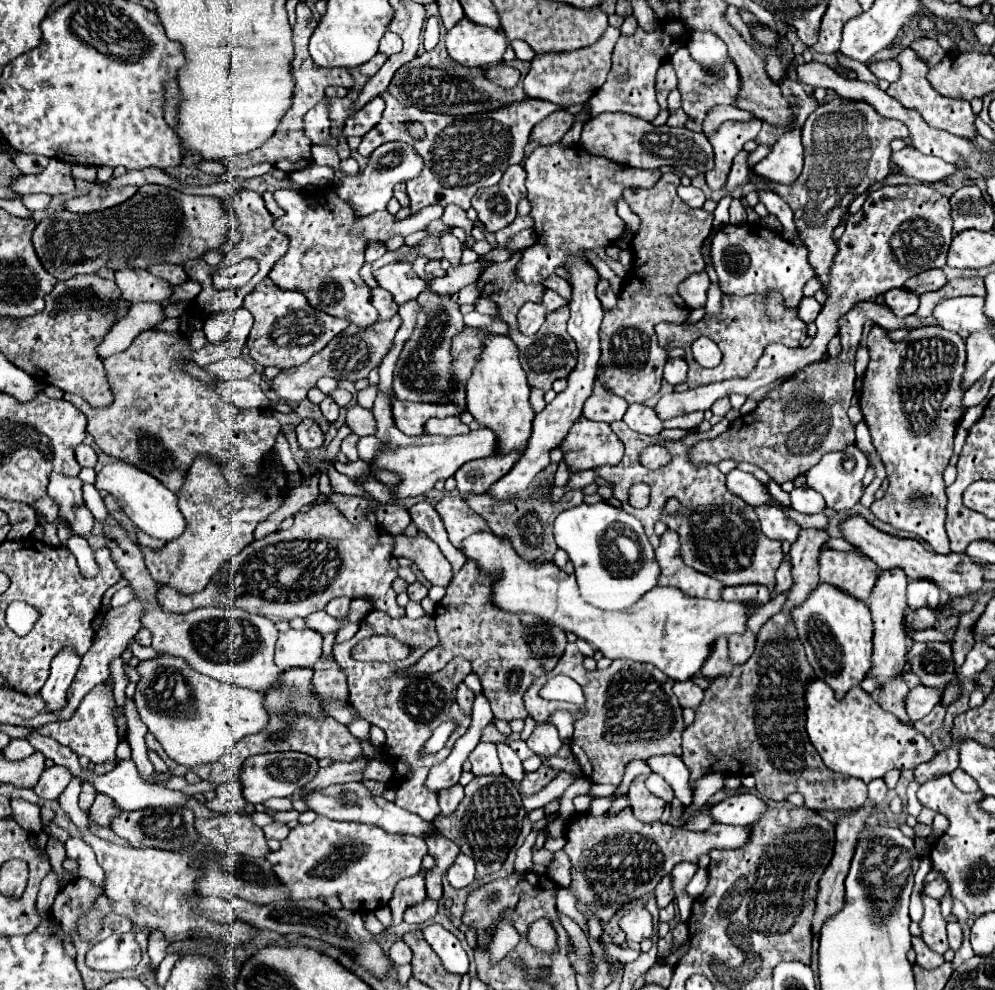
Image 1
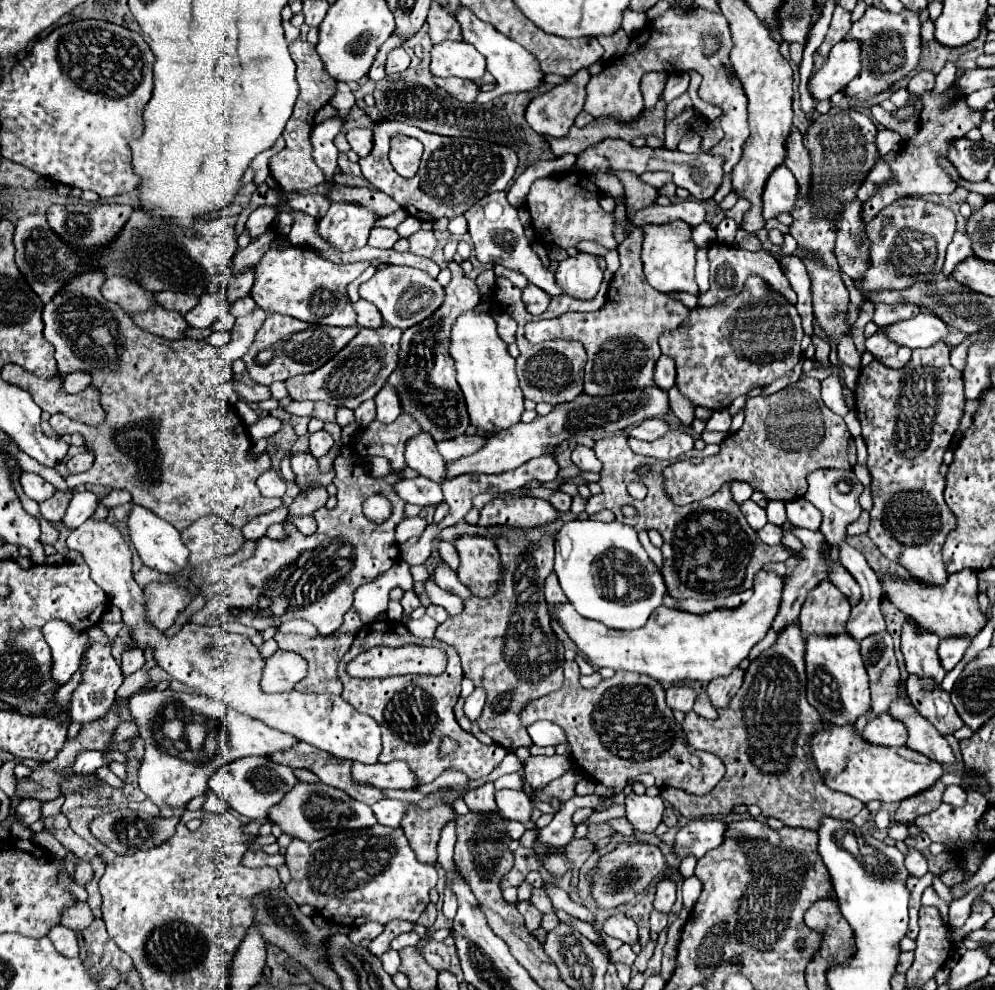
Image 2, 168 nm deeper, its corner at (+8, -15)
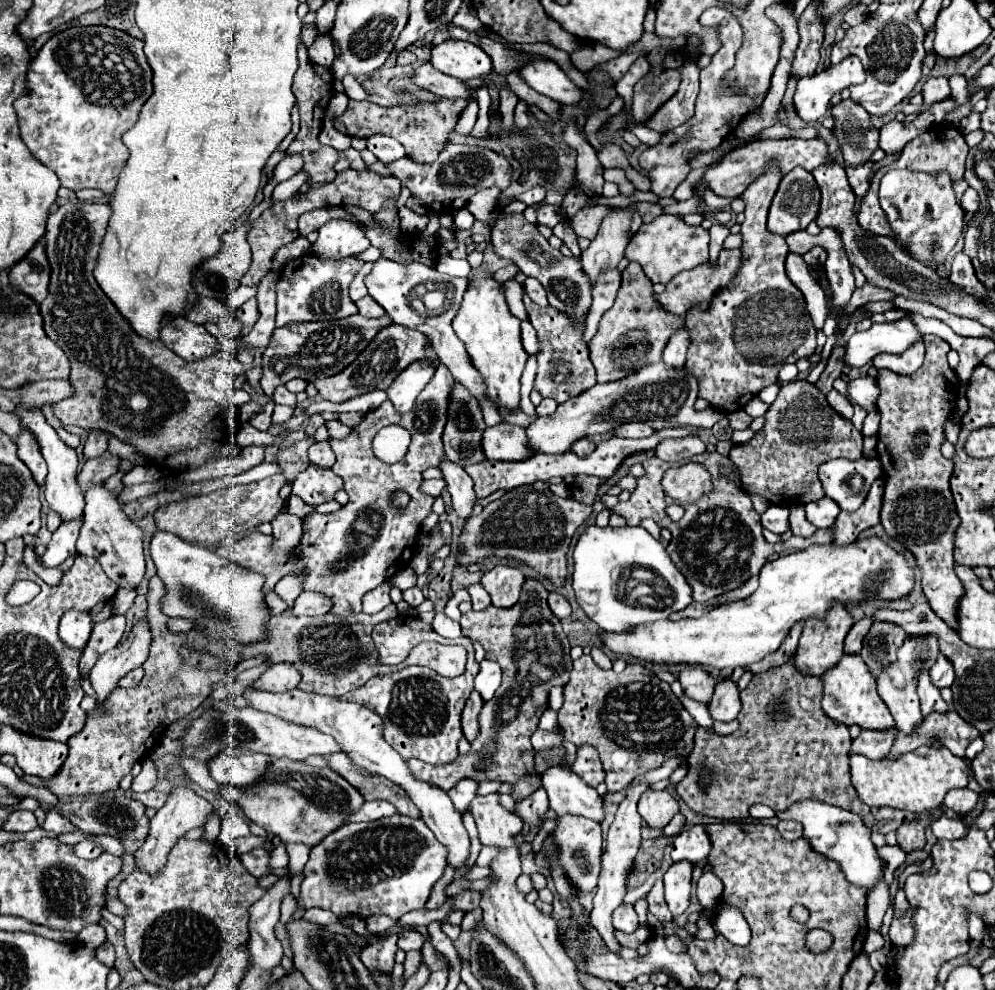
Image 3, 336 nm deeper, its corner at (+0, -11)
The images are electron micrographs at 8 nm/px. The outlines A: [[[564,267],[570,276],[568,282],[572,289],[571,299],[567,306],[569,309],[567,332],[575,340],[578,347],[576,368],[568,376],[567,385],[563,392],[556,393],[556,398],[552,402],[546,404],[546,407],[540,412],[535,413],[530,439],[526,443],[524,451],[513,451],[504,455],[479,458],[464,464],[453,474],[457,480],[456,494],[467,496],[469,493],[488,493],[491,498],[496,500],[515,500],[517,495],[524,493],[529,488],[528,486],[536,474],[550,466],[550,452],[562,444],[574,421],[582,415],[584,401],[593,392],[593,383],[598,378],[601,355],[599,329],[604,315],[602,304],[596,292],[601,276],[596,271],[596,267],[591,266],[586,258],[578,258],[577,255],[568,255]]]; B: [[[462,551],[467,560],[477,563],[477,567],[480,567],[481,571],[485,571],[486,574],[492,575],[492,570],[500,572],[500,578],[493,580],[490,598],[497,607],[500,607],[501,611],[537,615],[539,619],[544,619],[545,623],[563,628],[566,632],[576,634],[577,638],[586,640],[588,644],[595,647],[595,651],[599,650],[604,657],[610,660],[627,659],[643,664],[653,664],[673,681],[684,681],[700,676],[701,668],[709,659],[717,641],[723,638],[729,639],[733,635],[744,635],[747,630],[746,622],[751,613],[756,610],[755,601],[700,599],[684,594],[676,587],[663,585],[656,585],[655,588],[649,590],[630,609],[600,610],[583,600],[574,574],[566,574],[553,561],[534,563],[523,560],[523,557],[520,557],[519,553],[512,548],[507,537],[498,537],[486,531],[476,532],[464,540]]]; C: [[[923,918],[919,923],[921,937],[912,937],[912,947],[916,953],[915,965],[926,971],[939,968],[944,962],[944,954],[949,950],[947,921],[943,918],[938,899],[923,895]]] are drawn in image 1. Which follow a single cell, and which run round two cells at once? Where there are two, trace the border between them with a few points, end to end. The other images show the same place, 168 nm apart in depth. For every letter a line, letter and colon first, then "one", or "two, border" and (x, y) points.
A: two, border (523, 451), (515, 464), (487, 489), (488, 492)
B: one
C: two, border (921, 936), (921, 939), (931, 949), (942, 956)

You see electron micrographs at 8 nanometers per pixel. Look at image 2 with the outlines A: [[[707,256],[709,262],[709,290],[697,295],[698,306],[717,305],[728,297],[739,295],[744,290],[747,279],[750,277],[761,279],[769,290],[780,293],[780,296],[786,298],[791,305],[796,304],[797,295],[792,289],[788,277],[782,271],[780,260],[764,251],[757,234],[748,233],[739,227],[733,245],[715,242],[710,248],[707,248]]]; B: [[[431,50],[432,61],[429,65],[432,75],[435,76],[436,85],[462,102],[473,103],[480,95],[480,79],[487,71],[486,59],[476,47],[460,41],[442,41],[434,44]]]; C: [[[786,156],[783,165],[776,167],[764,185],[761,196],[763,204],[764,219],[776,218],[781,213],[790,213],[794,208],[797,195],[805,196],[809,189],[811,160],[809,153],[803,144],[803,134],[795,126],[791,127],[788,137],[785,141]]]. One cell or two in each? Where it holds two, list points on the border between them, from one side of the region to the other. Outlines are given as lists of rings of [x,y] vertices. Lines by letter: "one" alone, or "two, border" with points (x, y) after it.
A: two, border (732, 245), (741, 246), (752, 251), (762, 249)
B: two, border (435, 78), (457, 76), (473, 80), (477, 83)
C: two, border (783, 165), (793, 175), (798, 185), (799, 193)

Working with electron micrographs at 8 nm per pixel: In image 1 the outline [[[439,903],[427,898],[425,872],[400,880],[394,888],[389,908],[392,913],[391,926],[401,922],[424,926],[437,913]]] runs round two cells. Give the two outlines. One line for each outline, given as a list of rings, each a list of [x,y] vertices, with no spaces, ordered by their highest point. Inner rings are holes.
[[[425,872],[400,880],[396,884],[392,899],[389,902],[389,908],[392,913],[392,923],[390,923],[389,927],[401,924],[404,911],[407,908],[411,908],[412,905],[426,900],[426,898]]]
[[[435,900],[420,901],[419,904],[407,908],[403,914],[403,922],[410,925],[424,926],[437,913],[439,903]]]

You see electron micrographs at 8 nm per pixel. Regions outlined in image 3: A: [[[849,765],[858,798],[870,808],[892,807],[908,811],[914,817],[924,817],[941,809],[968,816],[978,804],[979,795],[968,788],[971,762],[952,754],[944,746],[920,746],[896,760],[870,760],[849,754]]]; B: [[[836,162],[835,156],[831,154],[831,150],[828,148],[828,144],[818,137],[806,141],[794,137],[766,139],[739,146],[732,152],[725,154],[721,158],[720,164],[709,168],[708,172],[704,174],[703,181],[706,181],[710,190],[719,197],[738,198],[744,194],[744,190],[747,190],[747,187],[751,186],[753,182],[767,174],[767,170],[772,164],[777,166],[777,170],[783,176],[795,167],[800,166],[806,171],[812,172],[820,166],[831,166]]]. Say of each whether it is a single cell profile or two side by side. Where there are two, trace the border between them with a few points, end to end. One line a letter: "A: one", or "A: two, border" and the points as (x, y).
A: two, border (967, 788), (952, 788), (943, 797), (943, 808)
B: one

